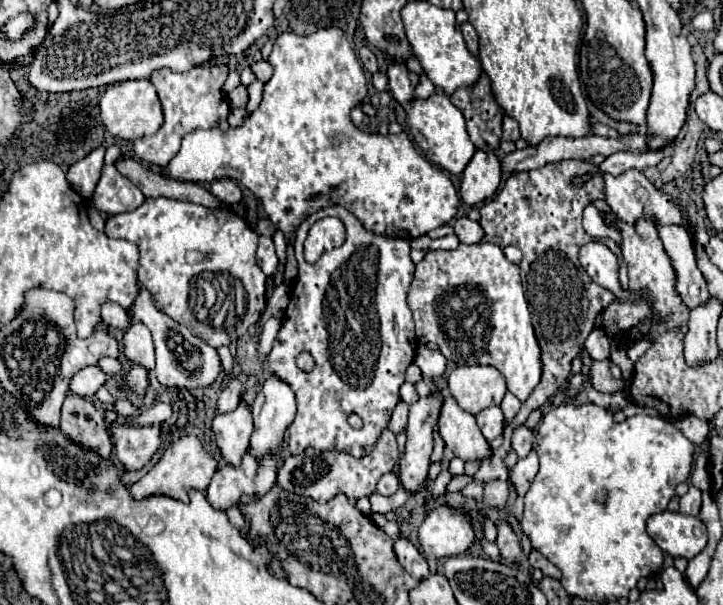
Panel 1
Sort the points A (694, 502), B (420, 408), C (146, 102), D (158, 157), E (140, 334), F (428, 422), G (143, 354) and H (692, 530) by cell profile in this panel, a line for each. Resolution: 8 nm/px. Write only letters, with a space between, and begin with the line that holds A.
A
B F
C
D
E G
H

